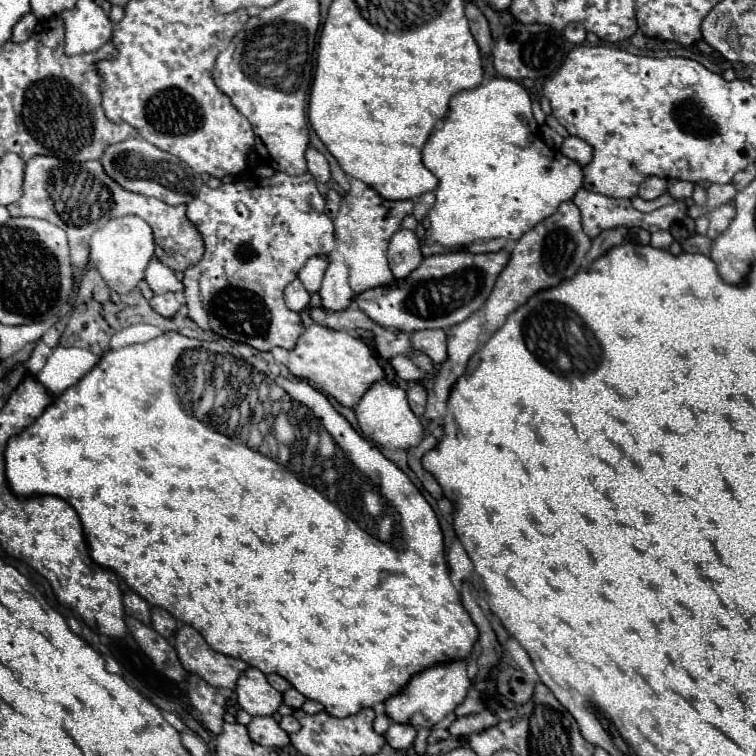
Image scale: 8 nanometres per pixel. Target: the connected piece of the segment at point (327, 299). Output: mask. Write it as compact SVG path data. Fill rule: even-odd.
M329 263L319 295L323 307L331 311L343 311L351 305L355 293L347 283L347 267L343 267L343 263Z

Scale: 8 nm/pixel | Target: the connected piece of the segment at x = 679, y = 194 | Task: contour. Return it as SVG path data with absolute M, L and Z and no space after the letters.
M671 179L667 191L669 191L675 199L687 199L687 197L691 197L693 187L695 187L693 183L687 183L687 181L681 181L681 179Z

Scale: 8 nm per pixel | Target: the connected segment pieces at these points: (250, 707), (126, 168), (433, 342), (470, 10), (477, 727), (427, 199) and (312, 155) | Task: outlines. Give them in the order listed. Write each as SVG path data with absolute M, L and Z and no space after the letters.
M247 667L247 671L243 671L237 681L235 693L239 705L249 715L273 715L283 699L283 695L267 683L265 673L255 667Z
M143 137L125 139L123 143L107 147L107 151L99 161L103 163L107 175L111 175L111 179L115 179L123 189L147 197L157 197L169 205L181 205L181 203L187 205L191 199L195 199L199 187L203 185L199 173L195 173L191 167L187 167L181 159L173 157L171 153L147 143Z
M427 329L413 335L413 341L423 347L423 353L435 363L443 363L447 357L447 335L443 329Z
M469 1L465 3L465 15L467 15L471 33L473 33L475 41L479 43L481 51L483 53L489 53L489 49L491 49L491 29L489 29L489 21L479 11L479 7L473 5L473 3L469 3Z
M483 709L479 713L471 713L471 715L455 719L449 727L449 733L453 737L465 737L465 735L471 735L471 733L479 733L479 731L495 725L497 721L499 721L497 713L493 713L489 709Z
M433 191L423 193L423 195L419 195L419 197L413 199L413 201L415 201L415 211L413 211L413 215L415 215L417 221L421 221L421 219L431 211L431 207L433 207L433 203L435 203L435 193L433 193Z
M309 147L307 153L305 153L305 157L307 157L307 167L309 167L309 171L311 171L311 175L315 177L315 180L327 183L331 179L331 171L329 171L329 163L327 163L325 155L319 153L317 149Z

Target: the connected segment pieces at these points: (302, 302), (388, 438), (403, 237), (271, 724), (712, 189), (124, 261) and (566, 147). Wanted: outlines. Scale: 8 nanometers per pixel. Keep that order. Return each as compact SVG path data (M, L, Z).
M299 279L291 281L287 287L285 287L285 305L291 309L291 311L303 311L309 307L309 291L303 287L303 283Z
M377 381L367 389L367 393L355 405L355 415L363 435L385 449L409 449L413 445L419 445L423 439L423 425L419 417L409 409L407 393L387 381Z
M399 229L389 241L387 259L395 279L405 279L415 267L419 267L423 255L421 255L421 241L415 235L415 231Z
M253 717L247 725L247 731L251 739L259 745L269 747L285 747L289 745L289 735L279 727L279 723L273 717Z
M713 183L713 185L707 187L707 207L715 209L723 203L729 203L735 195L737 195L737 189L735 189L733 183L727 183L727 185Z
M135 215L111 219L111 223L105 223L91 237L91 261L99 269L105 283L115 293L129 293L131 289L137 287L137 283L143 279L147 263L153 257L153 251L155 251L153 231L147 225L147 221L143 221Z
M571 135L565 137L565 141L561 145L561 153L567 155L569 159L577 161L579 165L587 165L591 161L591 157L593 157L593 149L583 139L571 137Z

